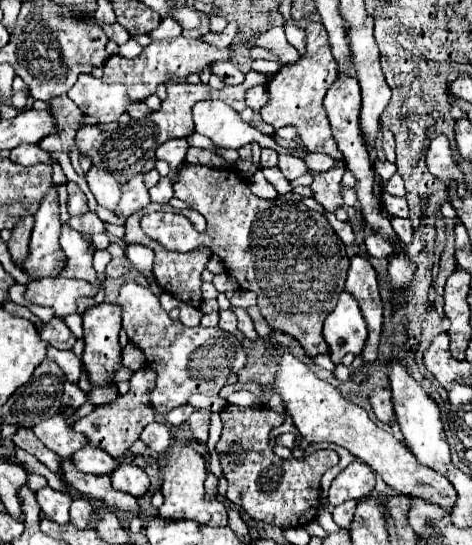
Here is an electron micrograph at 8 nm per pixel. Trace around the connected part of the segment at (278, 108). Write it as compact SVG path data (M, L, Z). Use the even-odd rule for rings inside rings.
M310 21L304 27L304 33L306 33L306 53L296 63L282 65L280 71L270 77L270 81L268 81L270 99L260 109L260 115L262 115L262 121L270 123L274 129L280 129L284 125L296 125L300 141L302 141L302 145L306 145L308 151L318 151L318 153L330 155L332 159L342 159L342 155L336 147L336 141L332 137L326 111L322 107L326 89L336 79L338 63L330 53L326 29L322 27L322 23Z

